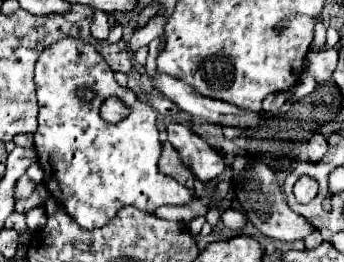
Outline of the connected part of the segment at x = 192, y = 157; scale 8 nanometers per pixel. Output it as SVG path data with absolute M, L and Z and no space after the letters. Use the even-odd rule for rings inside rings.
M168 124L168 142L178 150L178 156L180 156L180 160L182 160L182 164L186 166L186 168L190 168L192 170L192 174L200 180L200 182L212 182L212 180L216 180L220 174L222 174L222 170L224 170L224 158L216 152L216 150L212 150L210 146L208 146L208 142L206 142L206 138L202 138L202 136L198 136L198 134L194 134L194 132L190 132L186 126L182 126L182 124Z

